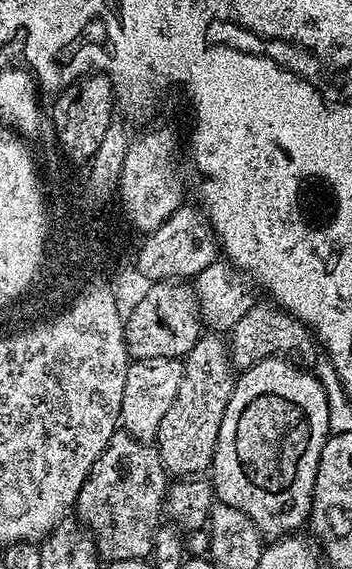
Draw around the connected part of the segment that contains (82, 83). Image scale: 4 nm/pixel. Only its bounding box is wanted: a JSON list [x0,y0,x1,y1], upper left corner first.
[49,73,117,162]

